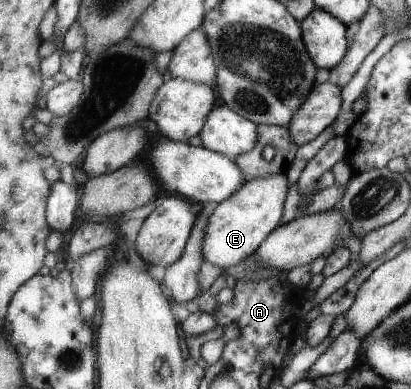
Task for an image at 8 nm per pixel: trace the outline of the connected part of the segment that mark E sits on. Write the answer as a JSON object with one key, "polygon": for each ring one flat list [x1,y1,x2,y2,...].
{"polygon":[[278,172,261,178,248,178,230,198,213,206,204,240,204,257,218,267,227,268,246,260,263,245,267,237,282,223,284,203,290,181,286,172]]}

